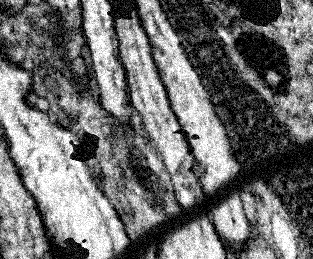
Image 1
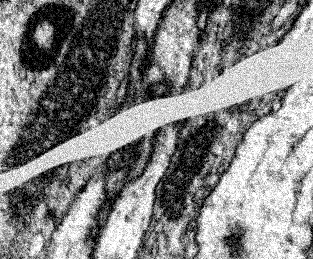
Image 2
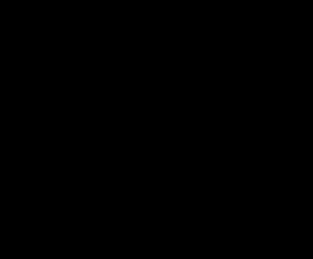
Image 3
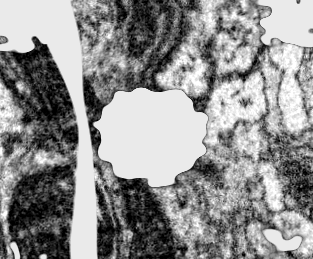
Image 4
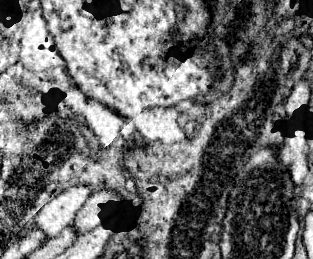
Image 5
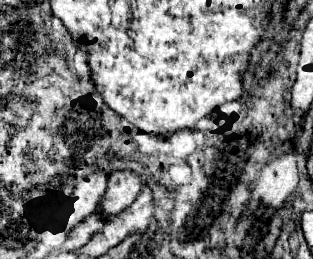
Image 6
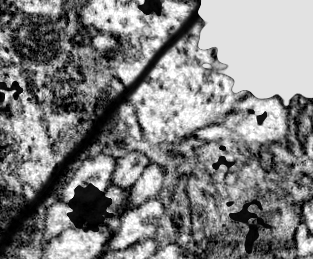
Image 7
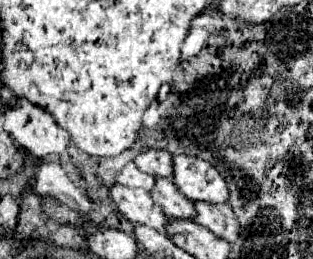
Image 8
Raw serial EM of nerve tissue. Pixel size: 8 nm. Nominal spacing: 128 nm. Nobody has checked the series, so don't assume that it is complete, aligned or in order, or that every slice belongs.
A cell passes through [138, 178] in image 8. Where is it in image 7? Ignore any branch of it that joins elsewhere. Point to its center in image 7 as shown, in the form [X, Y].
[153, 177]

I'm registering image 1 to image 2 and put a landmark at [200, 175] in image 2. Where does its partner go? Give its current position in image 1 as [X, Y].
[125, 177]

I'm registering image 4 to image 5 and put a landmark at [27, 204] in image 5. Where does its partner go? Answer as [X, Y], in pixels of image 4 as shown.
[293, 195]

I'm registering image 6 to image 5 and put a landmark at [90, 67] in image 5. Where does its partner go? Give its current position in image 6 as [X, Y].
[95, 60]

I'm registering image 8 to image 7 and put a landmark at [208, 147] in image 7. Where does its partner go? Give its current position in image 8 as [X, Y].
[89, 158]

